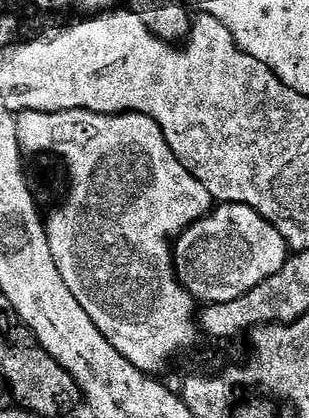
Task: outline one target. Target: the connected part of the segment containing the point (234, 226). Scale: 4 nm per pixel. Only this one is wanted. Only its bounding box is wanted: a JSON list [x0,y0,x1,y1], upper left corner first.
[175,203,291,305]

